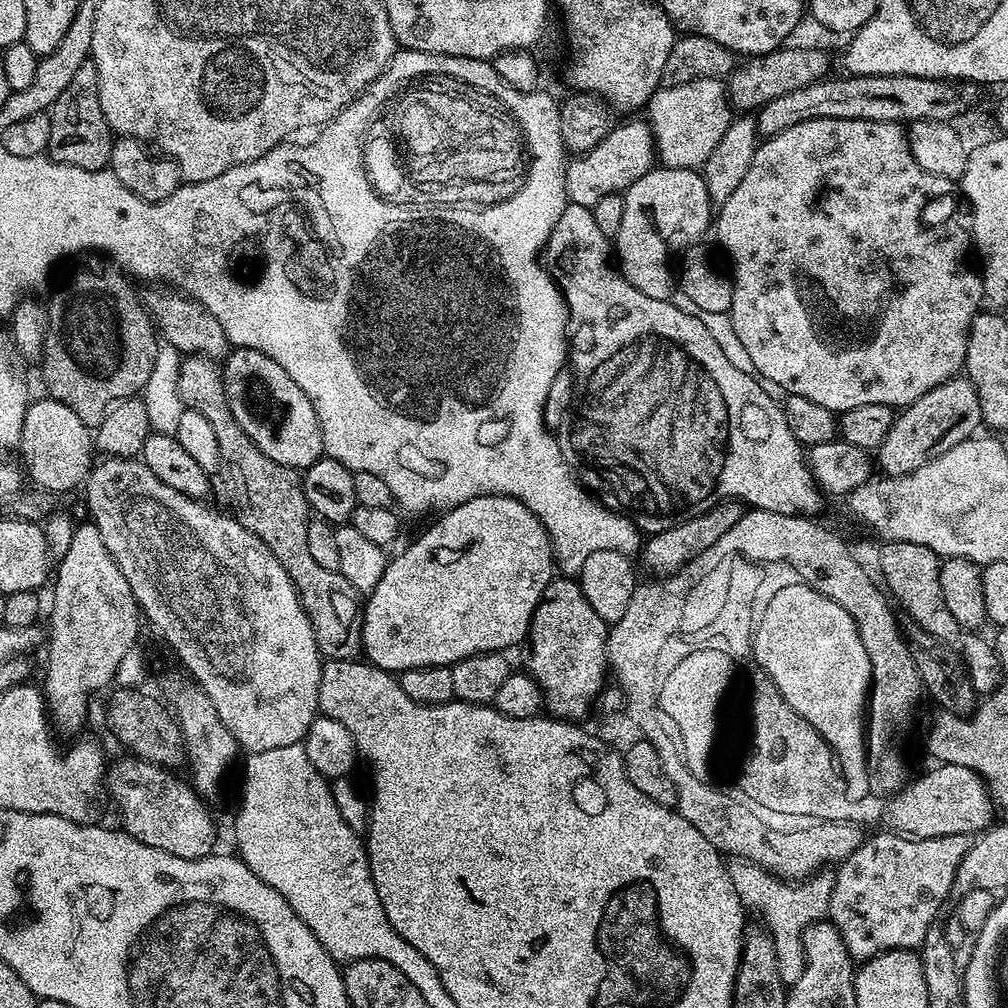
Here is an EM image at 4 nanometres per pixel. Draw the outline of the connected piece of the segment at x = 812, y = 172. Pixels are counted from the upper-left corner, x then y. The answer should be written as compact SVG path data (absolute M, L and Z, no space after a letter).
M818 118L817 120L798 122L794 126L782 130L777 136L767 137L757 147L754 154L754 162L750 162L750 170L746 170L746 178L742 178L742 183L738 185L738 190L734 190L734 194L730 194L730 198L726 198L726 202L719 205L718 211L714 216L714 232L716 228L716 236L720 239L720 244L724 247L725 254L732 259L732 268L730 267L730 275L732 277L732 311L730 315L732 325L734 326L734 334L738 334L738 338L742 341L746 354L750 354L750 359L754 361L754 366L756 367L755 375L765 380L778 382L778 386L782 386L782 390L788 396L810 398L810 402L818 402L818 406L826 406L826 410L837 414L846 410L854 410L854 406L874 406L875 404L890 406L893 410L903 410L918 398L922 398L922 394L934 390L934 386L942 386L942 382L959 377L964 367L964 359L966 358L966 350L968 349L968 331L972 325L972 319L981 311L982 305L985 303L984 282L981 273L977 269L975 272L964 261L964 255L967 254L968 248L970 252L970 236L966 231L965 225L963 228L960 224L947 224L944 220L932 220L928 224L927 218L924 217L924 207L927 204L934 203L935 200L946 199L951 194L952 188L954 188L953 181L930 174L926 170L922 170L922 166L918 166L918 162L914 162L914 154L910 154L905 125L900 122Z

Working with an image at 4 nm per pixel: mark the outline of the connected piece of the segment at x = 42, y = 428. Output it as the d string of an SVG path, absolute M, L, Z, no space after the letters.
M42 396L28 405L18 452L22 454L21 463L33 485L59 494L78 488L87 479L94 463L94 438L89 425L82 422L74 410L52 397Z

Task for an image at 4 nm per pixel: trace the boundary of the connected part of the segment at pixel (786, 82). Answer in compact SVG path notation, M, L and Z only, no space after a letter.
M781 46L773 52L764 52L760 56L749 56L736 66L726 77L726 95L728 103L737 113L748 114L764 107L766 102L790 90L802 90L811 84L818 84L829 75L828 67L832 60L820 48L788 48Z

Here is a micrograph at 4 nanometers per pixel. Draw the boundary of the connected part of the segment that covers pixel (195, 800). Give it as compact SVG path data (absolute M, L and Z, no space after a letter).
M127 758L109 767L106 772L106 788L110 800L116 803L124 819L123 831L130 833L146 846L158 846L178 858L197 860L213 855L212 843L216 840L216 828L212 825L209 805L198 795L187 779L175 771L159 768L145 760Z

